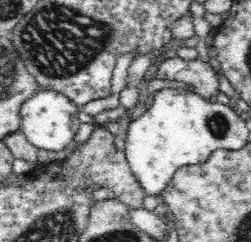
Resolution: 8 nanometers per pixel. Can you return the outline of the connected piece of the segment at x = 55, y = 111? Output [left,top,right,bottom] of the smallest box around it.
[19,91,79,151]

